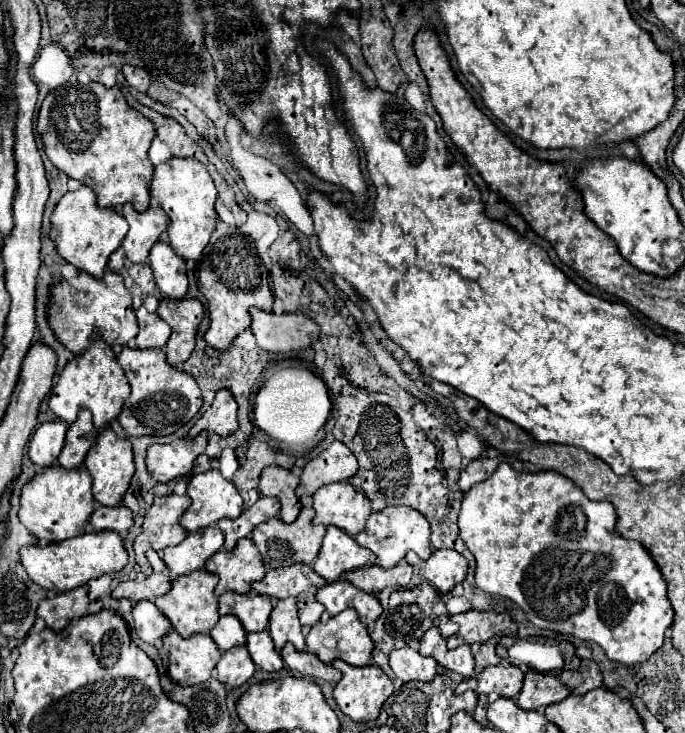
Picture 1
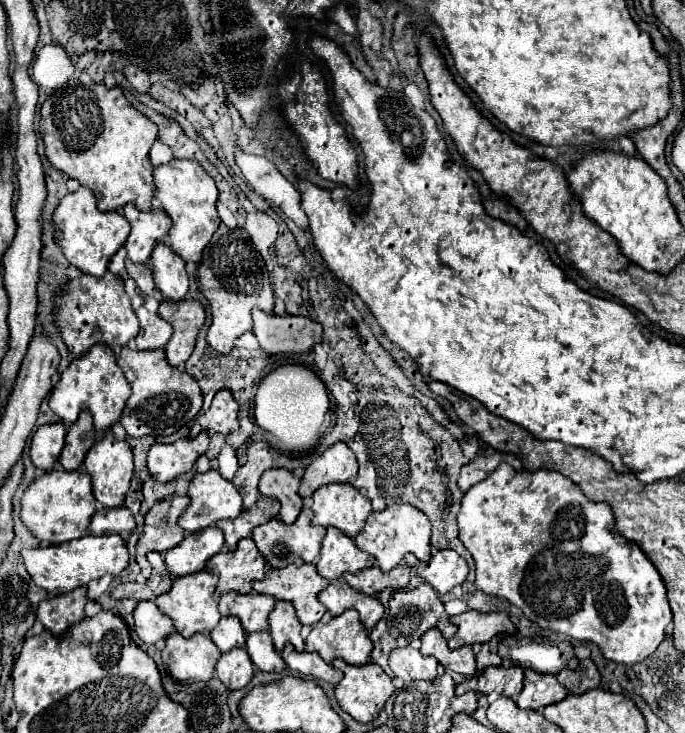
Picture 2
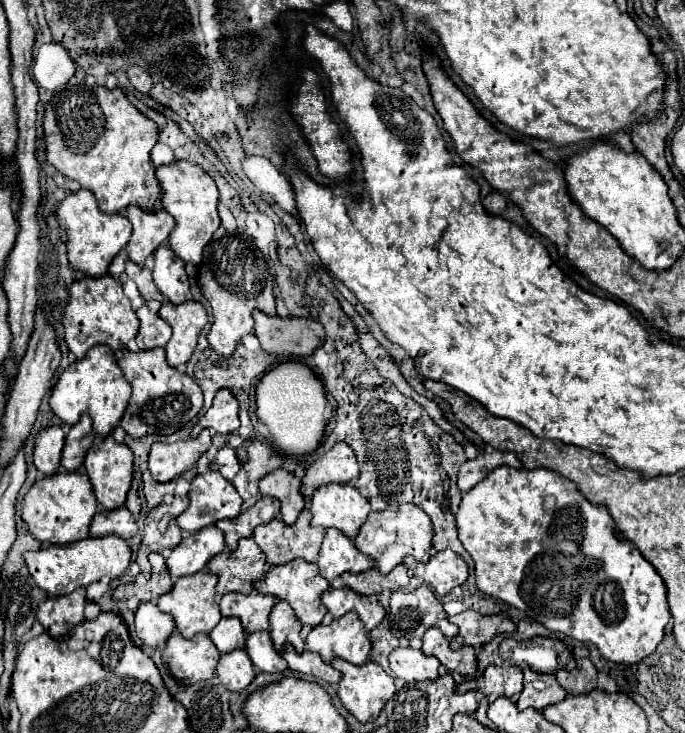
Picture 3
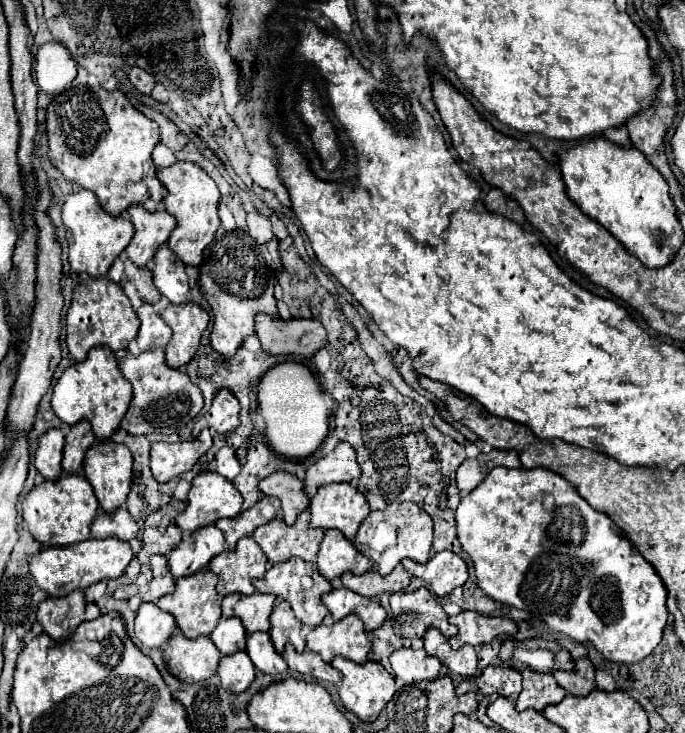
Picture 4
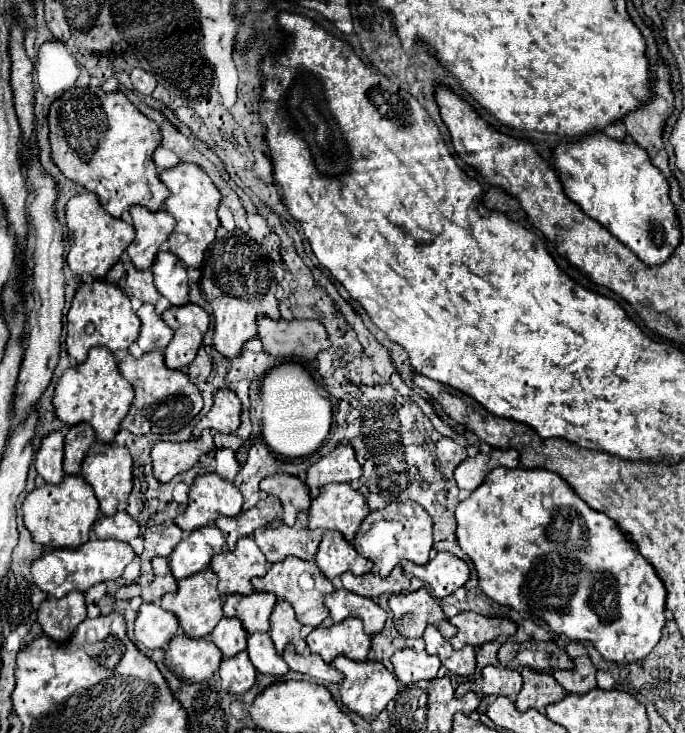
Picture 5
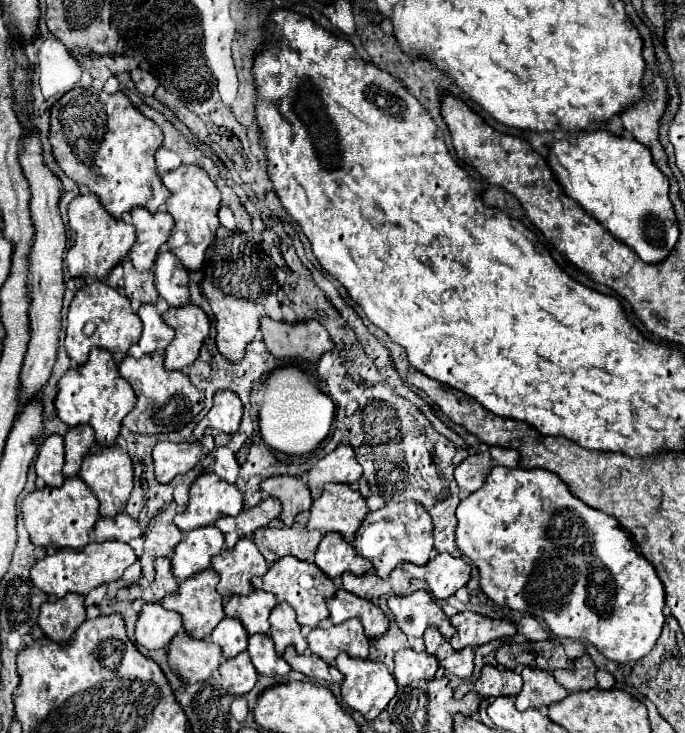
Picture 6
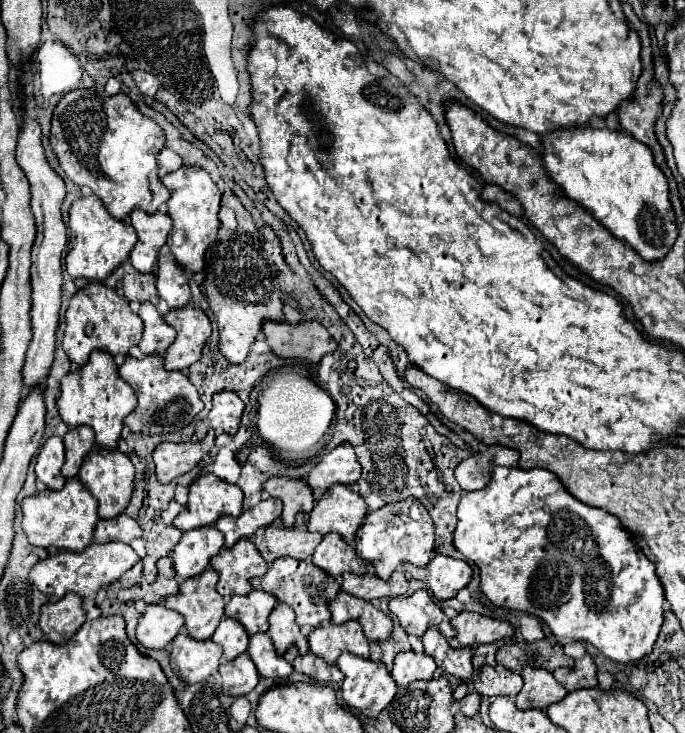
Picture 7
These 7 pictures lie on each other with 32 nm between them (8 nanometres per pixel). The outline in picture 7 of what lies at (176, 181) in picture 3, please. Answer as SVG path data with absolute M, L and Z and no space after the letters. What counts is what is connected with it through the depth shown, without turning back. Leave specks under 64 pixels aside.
M182 166L176 172L170 172L162 178L164 186L170 190L168 214L174 220L174 228L168 238L168 248L176 256L176 260L182 264L184 270L196 274L204 266L204 254L208 246L216 240L216 232L220 228L218 210L220 210L220 190L212 182L210 174L196 166Z

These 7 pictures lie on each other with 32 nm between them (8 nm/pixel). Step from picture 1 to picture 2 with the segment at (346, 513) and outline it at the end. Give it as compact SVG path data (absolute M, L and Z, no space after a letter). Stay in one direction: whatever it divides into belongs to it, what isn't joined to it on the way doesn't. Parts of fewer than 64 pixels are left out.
M348 482L326 484L324 488L318 488L312 498L312 524L340 528L350 538L354 538L362 530L366 518L372 512L370 500Z

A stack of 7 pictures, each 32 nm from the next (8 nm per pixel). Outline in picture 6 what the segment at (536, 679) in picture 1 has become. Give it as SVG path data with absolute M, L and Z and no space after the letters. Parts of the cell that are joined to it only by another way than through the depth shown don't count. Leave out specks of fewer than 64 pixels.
M526 666L522 670L522 678L524 678L524 686L516 696L518 710L528 710L528 708L546 710L546 706L560 702L562 698L568 696L568 690L562 688L548 670Z

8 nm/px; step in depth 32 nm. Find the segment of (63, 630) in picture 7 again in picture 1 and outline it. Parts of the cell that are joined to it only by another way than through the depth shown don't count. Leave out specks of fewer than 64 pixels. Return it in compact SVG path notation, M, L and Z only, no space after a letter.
M88 586L72 588L72 592L54 594L50 598L44 598L38 606L38 616L46 620L46 626L54 632L62 632L72 618L80 618L86 614L88 600Z

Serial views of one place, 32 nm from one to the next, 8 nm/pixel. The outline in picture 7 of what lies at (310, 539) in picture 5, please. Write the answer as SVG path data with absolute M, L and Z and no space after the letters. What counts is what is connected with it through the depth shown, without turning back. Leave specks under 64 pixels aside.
M306 514L296 516L292 528L266 526L254 534L254 544L266 562L274 562L282 556L292 556L296 560L312 560L312 552L320 544L322 534L310 532L306 528Z

